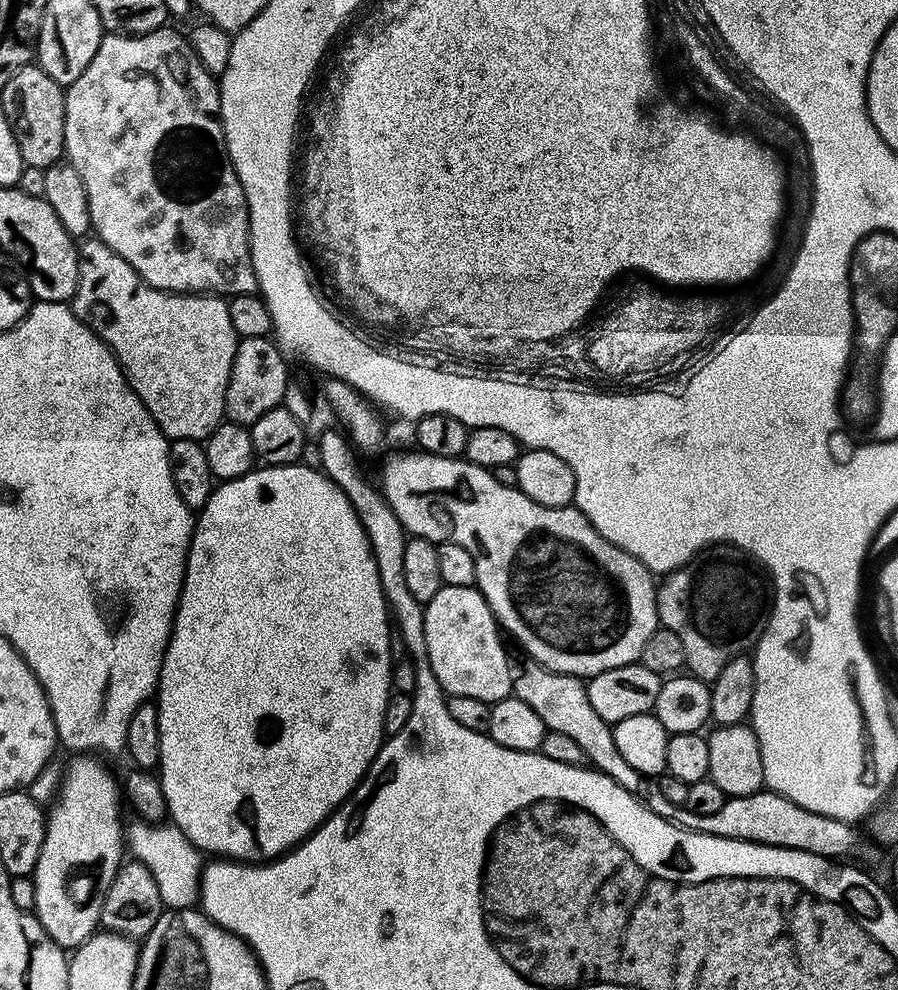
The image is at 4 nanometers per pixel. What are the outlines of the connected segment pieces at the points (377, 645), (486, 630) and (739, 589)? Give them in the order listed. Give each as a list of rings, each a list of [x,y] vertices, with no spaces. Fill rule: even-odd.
[[[304,462],[256,466],[253,467],[251,472],[246,473],[245,476],[217,483],[213,487],[210,498],[204,503],[204,507],[199,509],[198,515],[194,520],[192,545],[188,547],[188,565],[184,571],[184,585],[180,591],[180,601],[176,603],[176,619],[172,621],[172,637],[168,640],[168,649],[164,655],[162,670],[160,671],[160,682],[154,693],[154,703],[158,710],[158,734],[160,735],[160,766],[158,775],[160,777],[160,785],[162,786],[162,794],[166,794],[166,806],[168,807],[171,823],[180,828],[182,834],[186,834],[186,838],[195,848],[200,849],[201,853],[204,854],[213,852],[211,854],[213,857],[227,858],[237,862],[267,862],[275,860],[276,857],[292,851],[297,844],[312,835],[345,800],[351,797],[356,787],[360,785],[360,781],[368,773],[368,768],[376,760],[376,756],[380,752],[380,745],[386,739],[384,730],[386,706],[388,705],[389,696],[393,695],[394,692],[392,683],[394,663],[390,652],[390,642],[393,633],[394,628],[390,623],[388,599],[384,597],[382,582],[378,578],[378,566],[374,562],[374,554],[372,553],[370,542],[366,538],[366,530],[362,530],[362,522],[358,522],[358,514],[354,514],[354,506],[350,506],[350,498],[346,498],[346,494],[342,489],[330,477],[324,475],[319,467],[313,466],[313,468],[307,468]]]
[[[449,584],[440,587],[438,594],[434,594],[434,598],[430,598],[430,602],[424,605],[424,633],[428,661],[434,670],[436,681],[448,696],[482,698],[486,703],[493,705],[497,700],[505,700],[513,695],[514,668],[508,665],[508,652],[500,641],[502,629],[479,588]]]
[[[713,546],[659,581],[656,609],[661,625],[678,634],[686,649],[687,671],[699,680],[716,680],[726,670],[726,662],[759,644],[770,611],[770,592],[759,571],[741,549]]]

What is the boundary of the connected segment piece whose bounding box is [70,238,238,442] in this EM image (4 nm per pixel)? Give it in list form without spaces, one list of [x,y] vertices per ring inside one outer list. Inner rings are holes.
[[[99,238],[85,239],[79,245],[79,249],[80,284],[76,288],[75,296],[70,301],[73,314],[88,328],[92,329],[108,345],[109,350],[115,354],[117,362],[124,370],[124,376],[128,380],[128,384],[138,394],[138,398],[146,406],[148,413],[156,419],[156,425],[168,437],[169,441],[207,441],[208,435],[225,419],[224,399],[226,398],[226,386],[230,378],[230,370],[232,369],[238,343],[238,335],[234,330],[234,324],[231,322],[229,301],[220,294],[185,294],[182,292],[163,292],[162,290],[158,290],[154,286],[147,284],[134,270],[134,266],[130,266],[130,262],[126,262],[126,258],[114,254],[114,250],[110,250],[110,246],[106,246]]]

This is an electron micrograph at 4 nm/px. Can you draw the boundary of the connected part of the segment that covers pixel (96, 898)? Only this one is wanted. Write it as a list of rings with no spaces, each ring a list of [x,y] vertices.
[[[92,754],[71,758],[62,772],[56,805],[46,816],[42,854],[34,873],[34,915],[51,940],[65,950],[83,944],[100,928],[104,895],[126,856],[126,828],[120,825],[121,785],[103,759]]]

